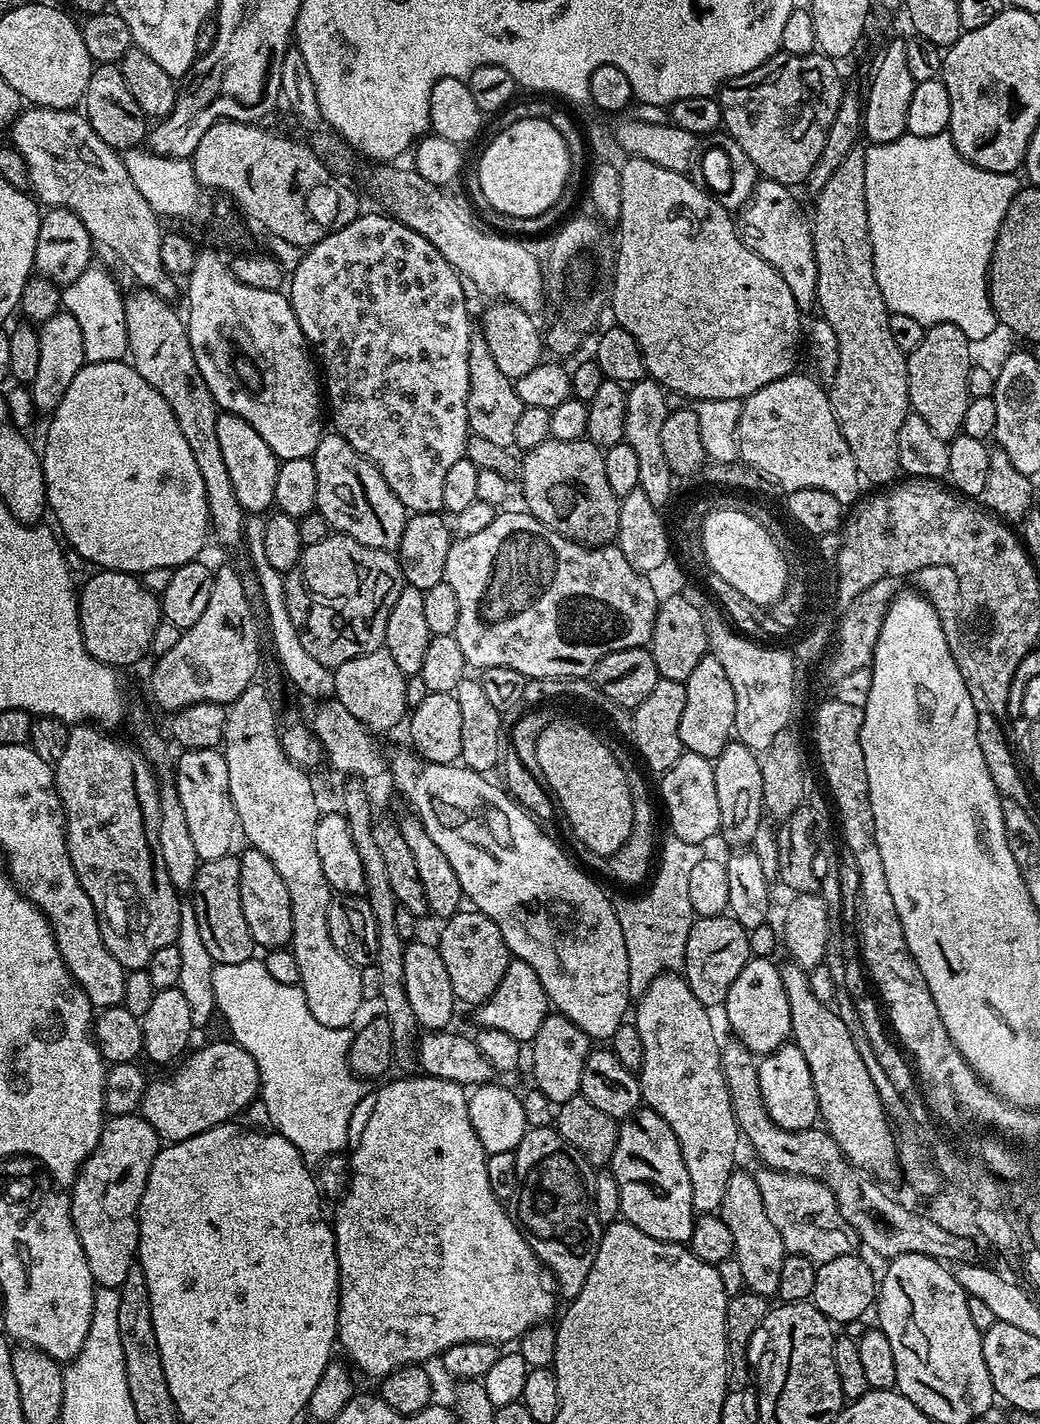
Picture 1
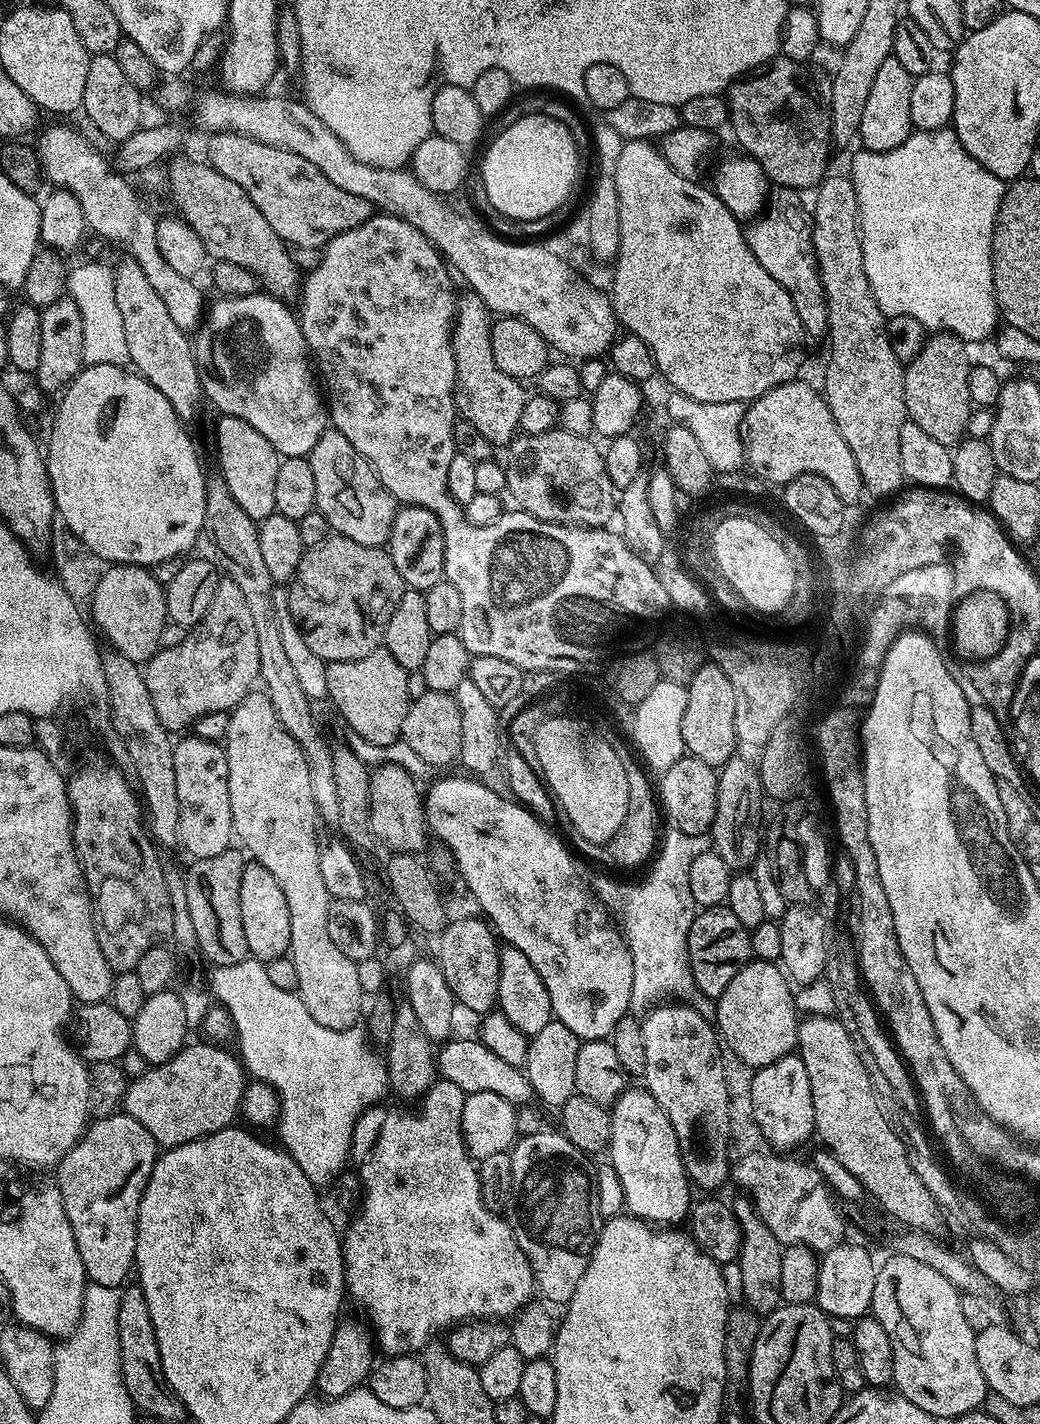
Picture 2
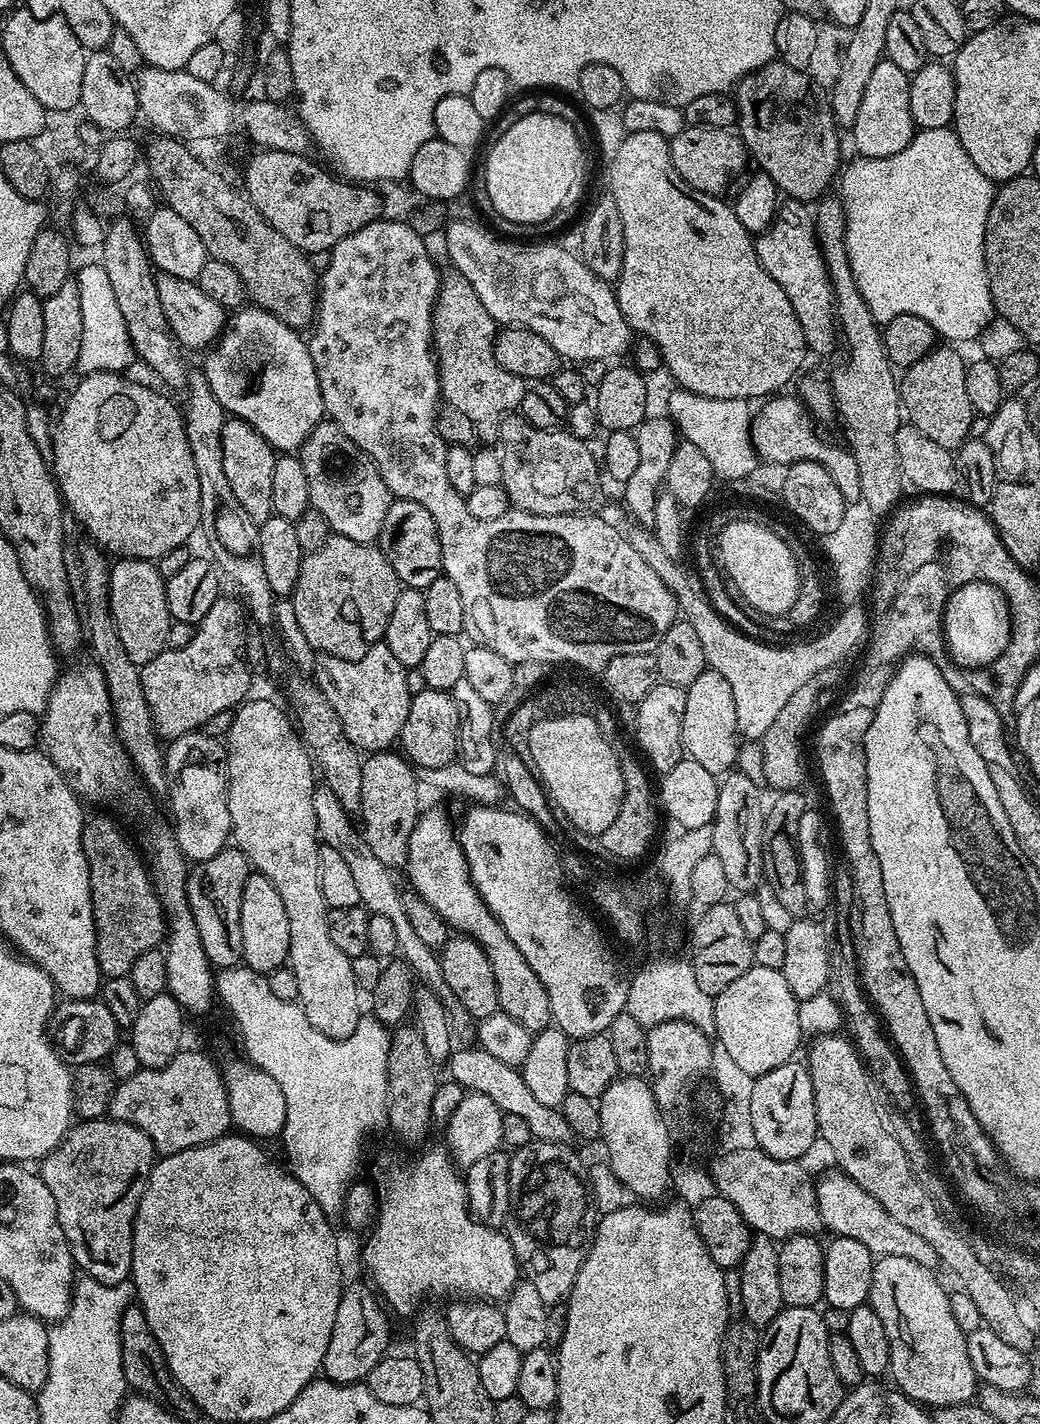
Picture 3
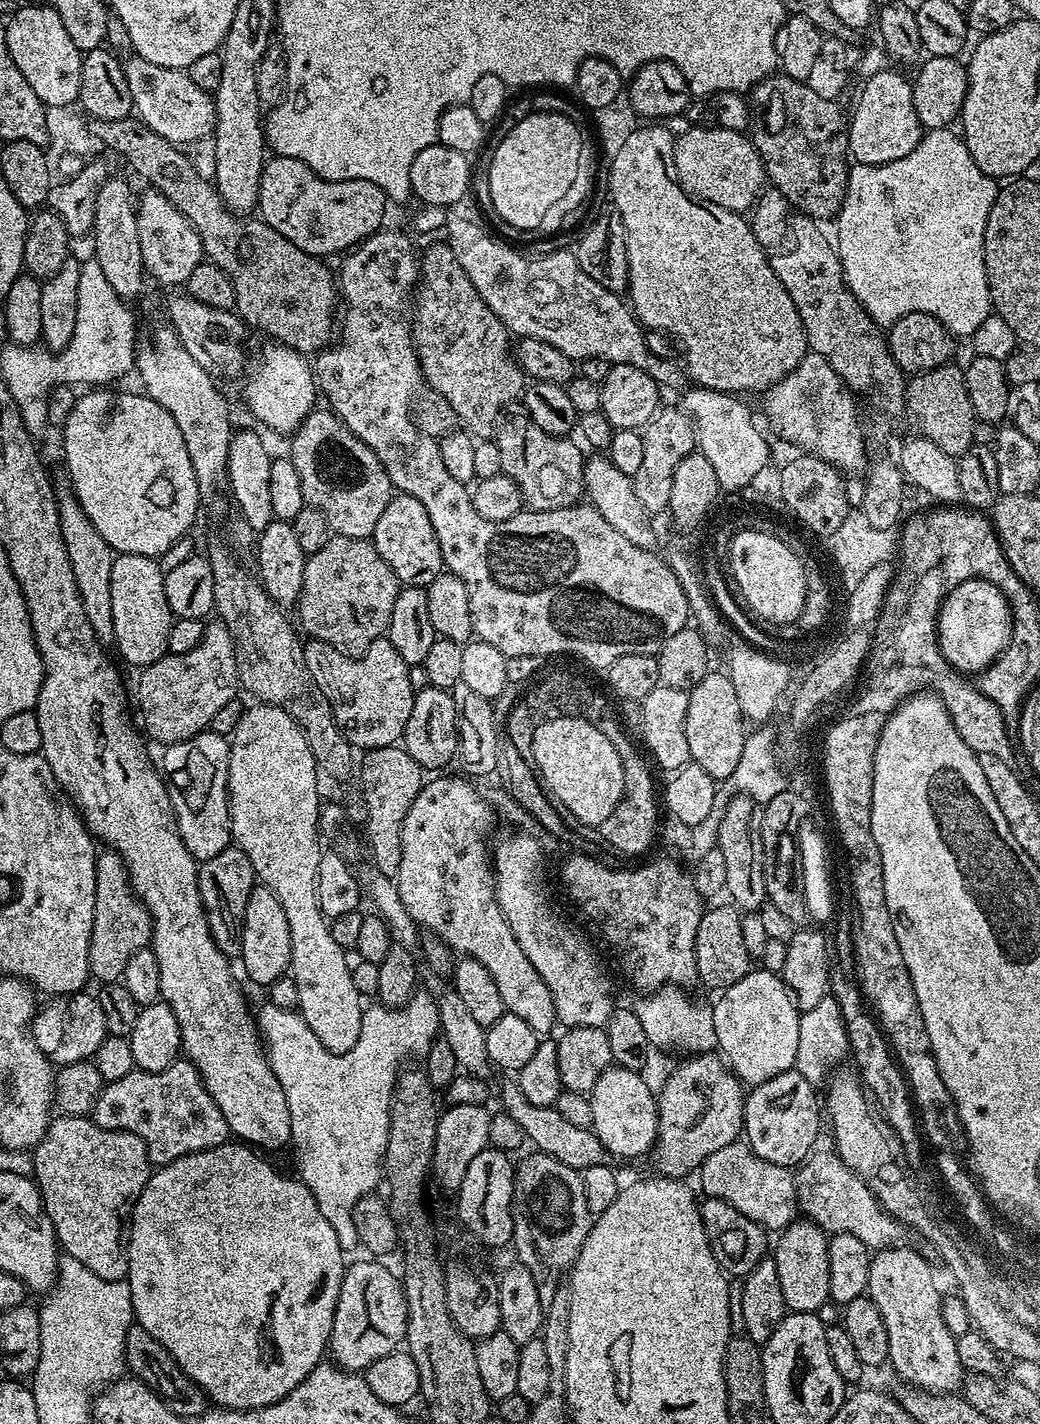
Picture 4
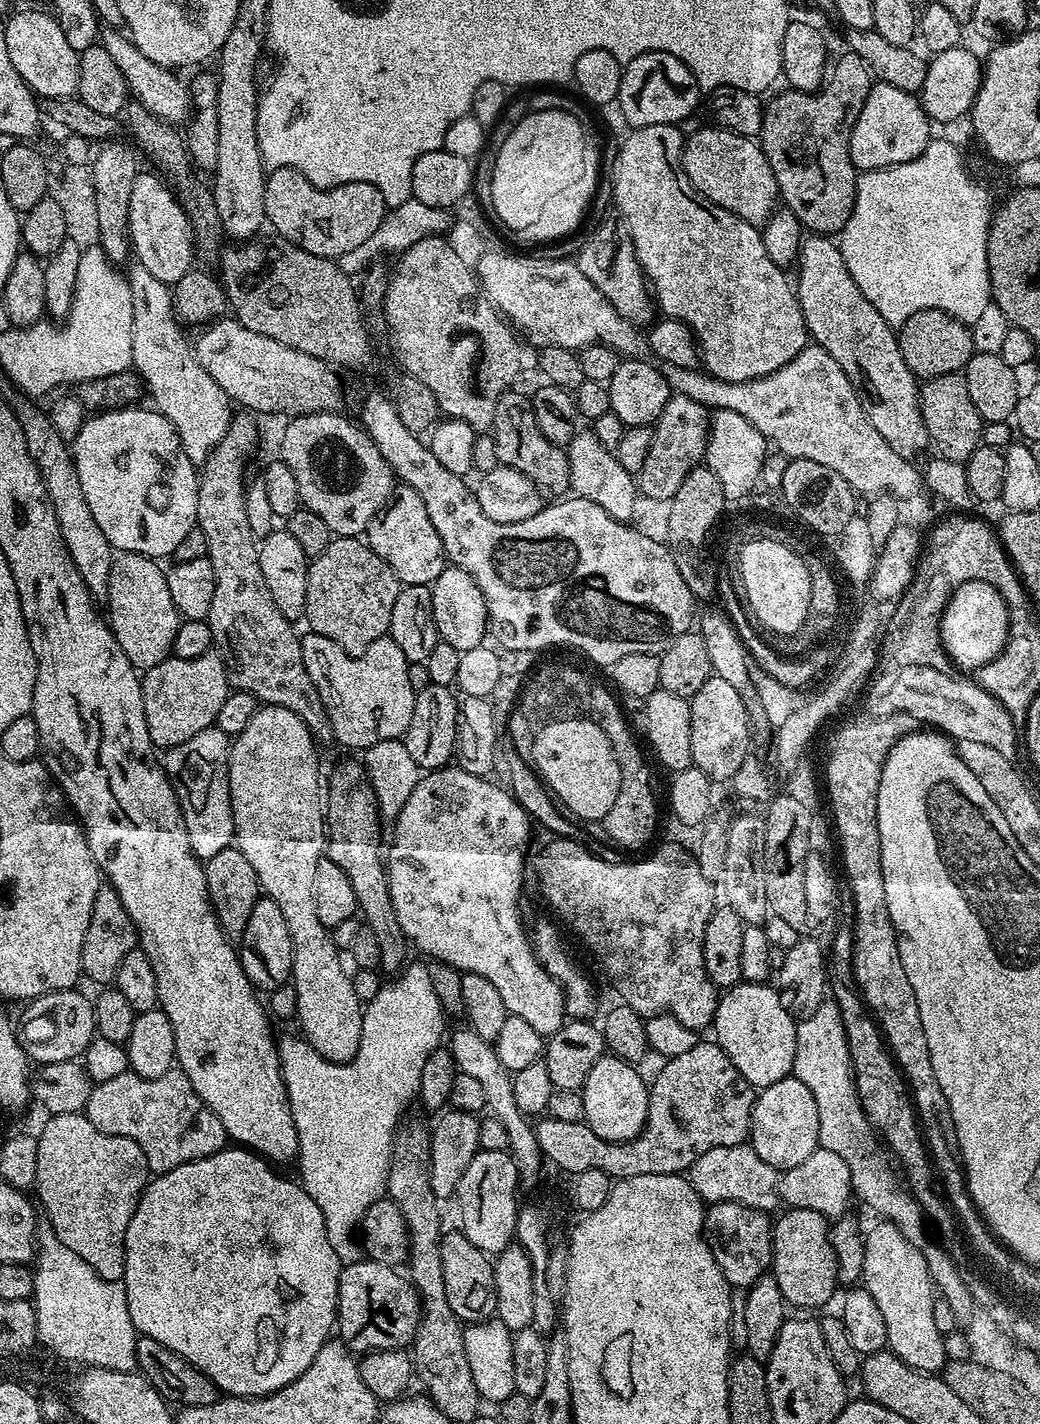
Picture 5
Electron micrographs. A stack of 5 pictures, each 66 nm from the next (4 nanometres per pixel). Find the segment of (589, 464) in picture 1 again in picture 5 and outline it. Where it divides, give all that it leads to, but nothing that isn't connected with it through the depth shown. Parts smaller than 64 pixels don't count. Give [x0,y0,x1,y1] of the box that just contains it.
[490,390,571,493]

